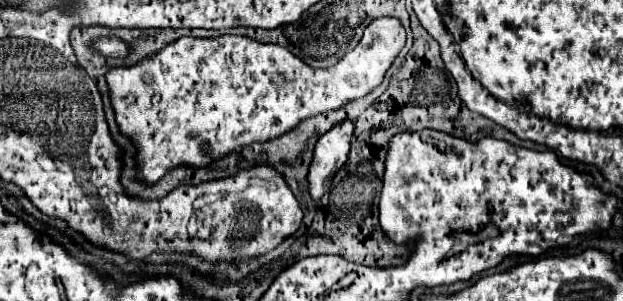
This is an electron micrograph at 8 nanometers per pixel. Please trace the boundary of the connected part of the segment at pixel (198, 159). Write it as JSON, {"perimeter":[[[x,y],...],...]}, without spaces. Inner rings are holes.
{"perimeter":[[[375,18],[365,28],[365,36],[359,40],[355,50],[345,54],[335,66],[321,70],[307,66],[301,58],[283,46],[261,44],[247,36],[183,36],[133,66],[111,68],[105,74],[105,82],[119,132],[127,136],[135,146],[137,180],[155,184],[173,168],[189,166],[191,170],[197,170],[209,166],[215,160],[221,160],[233,152],[241,152],[255,142],[263,144],[279,138],[297,128],[297,124],[307,118],[341,110],[345,104],[367,96],[383,82],[387,68],[393,64],[403,44],[405,30],[397,18]],[[275,74],[283,76],[283,84],[273,82]]]}

